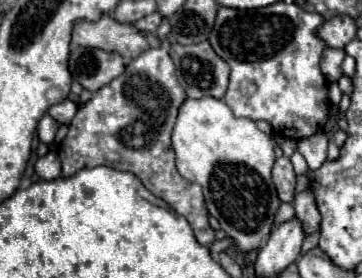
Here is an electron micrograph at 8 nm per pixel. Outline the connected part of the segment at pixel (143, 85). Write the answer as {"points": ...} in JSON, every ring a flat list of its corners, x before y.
{"points":[[163,18,157,30,161,46,131,60,121,76,97,90,93,98,79,108,69,124,65,140,61,142,59,160,65,178,75,176,83,168,95,168,101,164,135,174,151,194,163,198,177,214,187,218,201,246,211,248,215,232,209,226,209,212,205,208,201,186,191,184,177,172,175,154,171,150,171,130,177,110,185,100,185,90,177,82,175,64,169,56,169,32,169,20]]}

